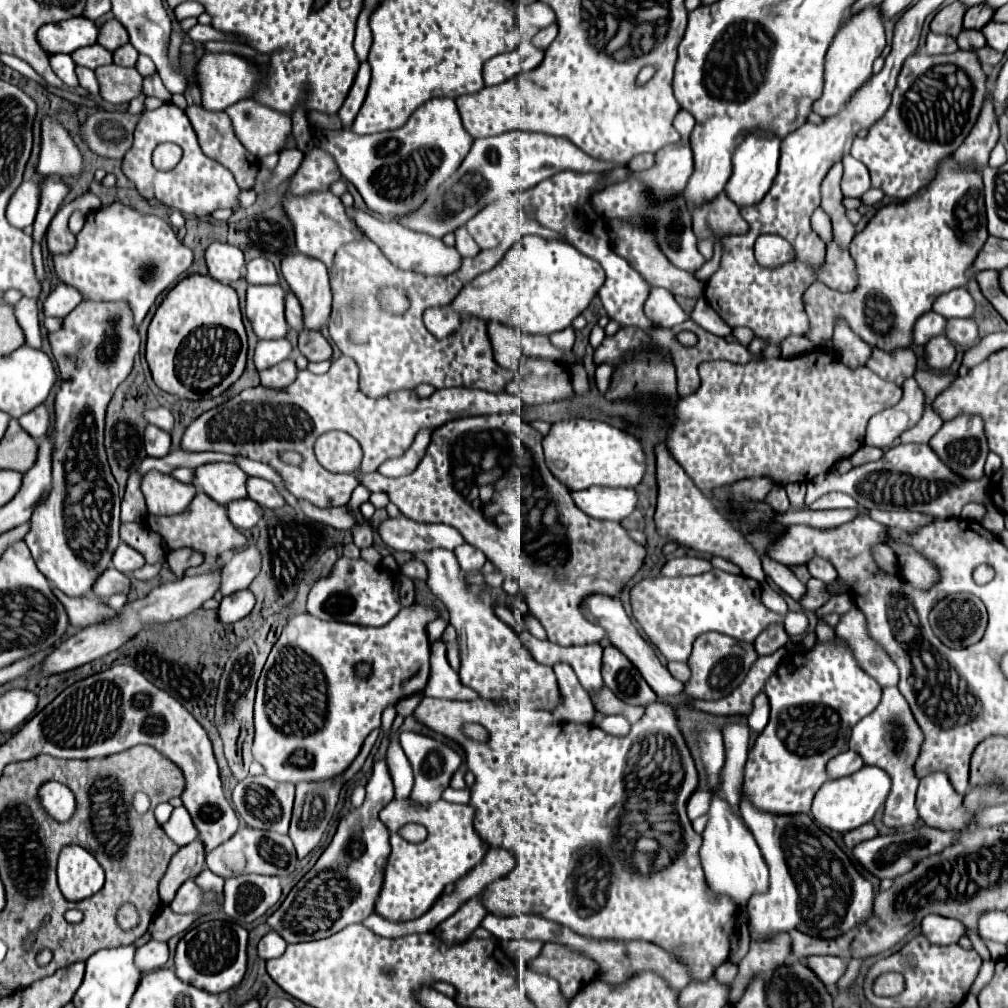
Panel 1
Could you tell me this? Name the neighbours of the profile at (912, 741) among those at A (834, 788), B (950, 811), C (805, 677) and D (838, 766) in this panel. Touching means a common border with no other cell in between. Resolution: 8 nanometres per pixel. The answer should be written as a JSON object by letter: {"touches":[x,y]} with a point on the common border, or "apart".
{"A":{"touches":[888,777]},"B":{"touches":[915,799]},"C":{"touches":[863,717]},"D":{"touches":[858,754]}}

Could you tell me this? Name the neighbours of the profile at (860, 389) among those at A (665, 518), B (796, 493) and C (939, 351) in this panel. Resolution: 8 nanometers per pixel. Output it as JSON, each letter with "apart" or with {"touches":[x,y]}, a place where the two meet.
{"A":{"touches":[684,469]},"B":{"touches":[795,482]},"C":"apart"}

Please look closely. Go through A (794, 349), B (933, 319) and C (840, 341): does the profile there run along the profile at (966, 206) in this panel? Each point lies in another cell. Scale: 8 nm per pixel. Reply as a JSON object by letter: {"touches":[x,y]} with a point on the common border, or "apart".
{"A":{"touches":[811,341]},"B":{"touches":[917,321]},"C":{"touches":[852,331]}}

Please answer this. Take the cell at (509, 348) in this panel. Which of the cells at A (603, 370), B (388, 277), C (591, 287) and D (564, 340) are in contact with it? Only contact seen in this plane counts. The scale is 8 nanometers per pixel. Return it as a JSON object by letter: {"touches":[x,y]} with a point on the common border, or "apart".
{"A":"apart","B":{"touches":[493,352]},"C":{"touches":[506,324]},"D":"apart"}

